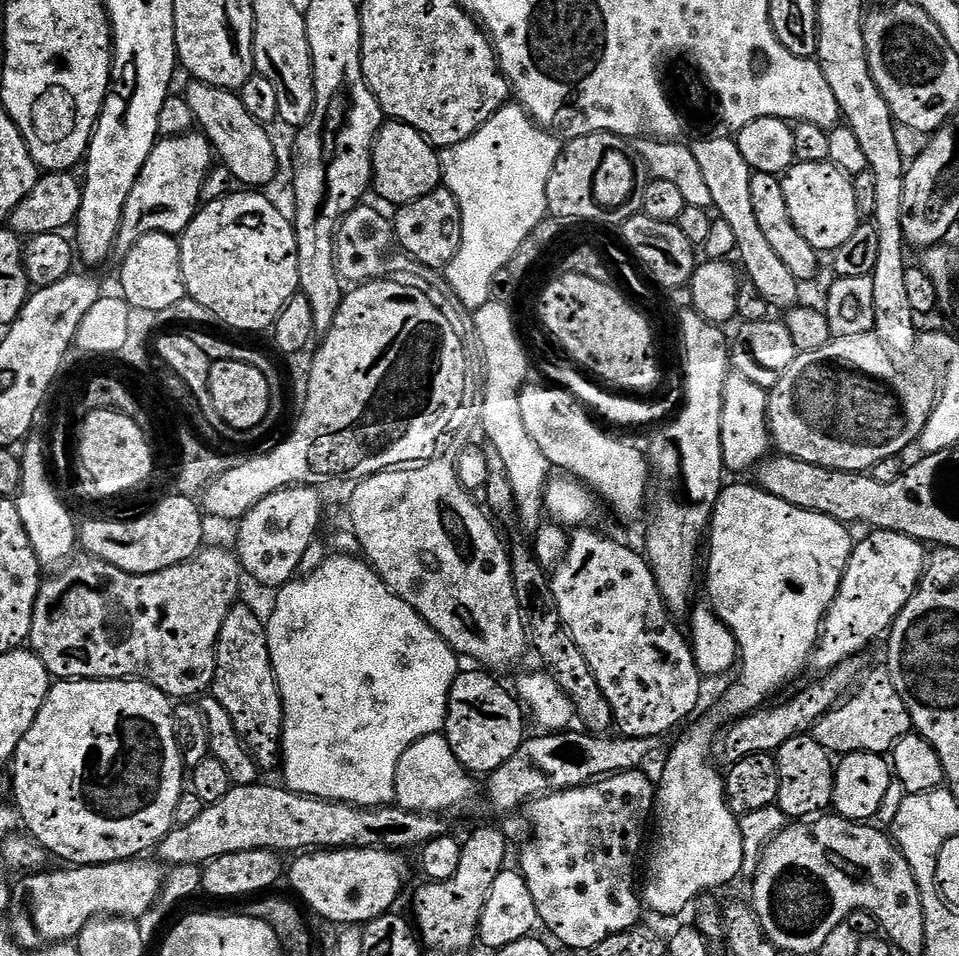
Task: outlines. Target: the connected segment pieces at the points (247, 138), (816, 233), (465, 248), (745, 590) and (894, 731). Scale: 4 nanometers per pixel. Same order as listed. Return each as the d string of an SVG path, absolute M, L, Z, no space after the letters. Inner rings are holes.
M192 84L186 91L186 99L190 110L194 110L199 131L212 143L215 155L224 159L234 179L241 180L244 183L241 185L252 190L263 189L277 179L278 163L268 129L257 117L248 113L243 99L237 93L235 96L224 88Z
M796 162L780 180L780 189L784 195L784 211L792 224L810 242L817 253L835 253L842 242L850 238L862 223L860 204L856 201L856 188L853 177L831 162Z
M509 102L497 110L470 138L439 151L443 187L454 194L462 213L462 242L458 254L444 269L444 275L457 298L471 312L477 312L491 301L496 276L507 262L515 259L524 240L549 215L546 190L554 166L563 152L563 145L555 133L540 127L522 104Z
M731 484L718 498L711 518L708 596L712 599L712 611L734 634L740 655L738 683L721 698L716 712L722 718L743 718L763 709L768 698L790 683L807 664L809 666L825 616L840 592L848 559L852 557L854 536L843 523L824 513L799 508L765 491L752 500L750 485Z
M887 671L874 673L861 686L860 693L851 696L849 695L843 702L837 703L832 711L827 712L810 733L812 739L821 744L829 754L840 752L841 757L848 756L852 752L888 754L903 736L913 731L912 719L907 707L898 690L892 685L892 677Z

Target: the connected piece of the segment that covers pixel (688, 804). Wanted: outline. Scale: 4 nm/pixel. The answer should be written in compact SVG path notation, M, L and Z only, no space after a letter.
M698 724L694 729L687 732L686 736L682 736L678 741L680 743L680 768L662 768L660 776L661 780L658 780L656 791L656 802L654 805L654 828L657 828L658 834L656 837L651 837L648 851L648 866L646 868L648 872L648 878L643 879L642 882L642 900L643 903L650 909L662 916L678 916L682 912L686 911L688 906L704 892L720 888L730 883L738 874L741 875L744 872L744 860L745 860L745 840L742 838L742 830L740 826L739 817L736 817L729 809L727 801L727 787L725 779L708 764L705 764L704 760L706 754L710 750L710 736L706 733L708 730L704 724Z

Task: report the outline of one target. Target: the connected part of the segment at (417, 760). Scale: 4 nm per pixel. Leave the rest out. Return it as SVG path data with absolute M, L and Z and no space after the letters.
M444 734L424 736L414 742L400 759L400 772L396 775L396 797L406 812L447 814L460 808L472 796L476 784L473 773L463 768L448 745Z

